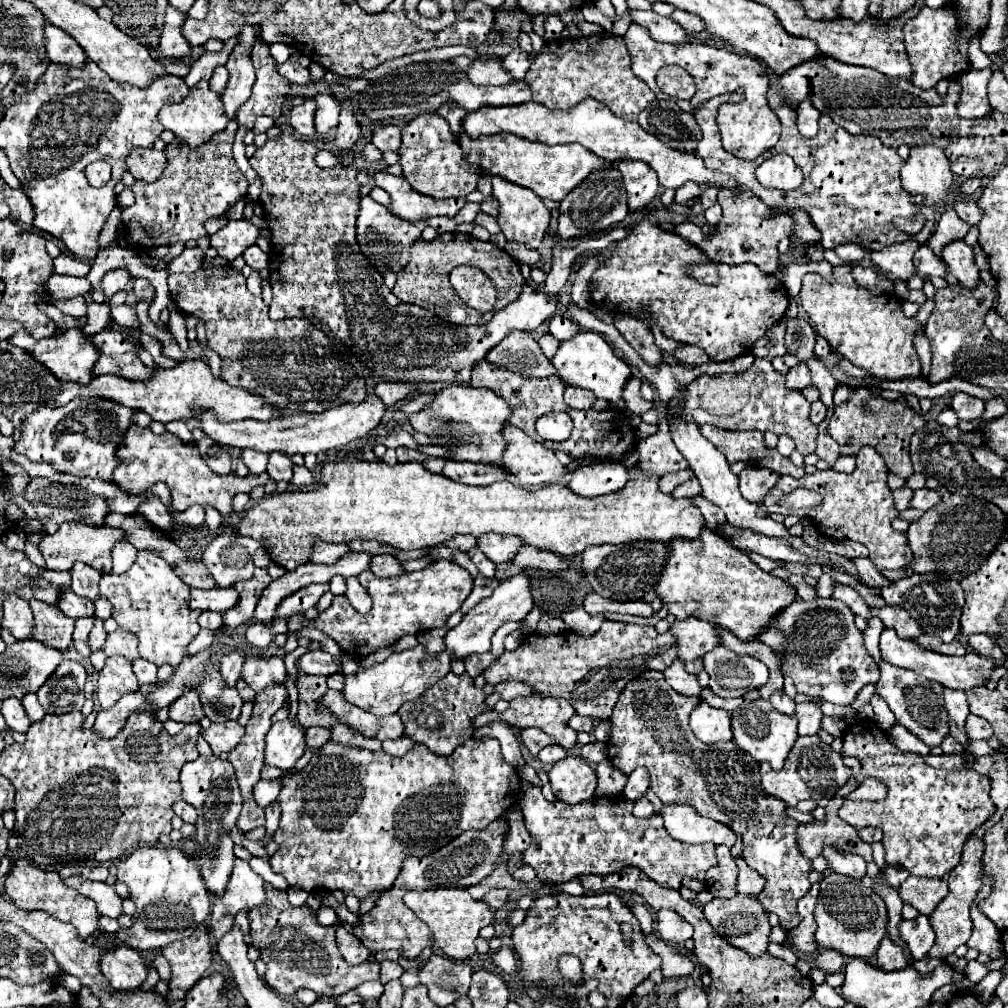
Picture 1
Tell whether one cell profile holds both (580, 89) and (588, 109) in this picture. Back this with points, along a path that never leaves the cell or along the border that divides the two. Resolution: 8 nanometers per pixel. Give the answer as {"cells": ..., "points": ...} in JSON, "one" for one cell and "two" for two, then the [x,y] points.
{"cells":"two","points":[[544,105],[550,109],[569,109],[580,103],[580,101],[592,97],[592,99],[600,101],[601,104],[607,105],[614,115],[626,121]]}

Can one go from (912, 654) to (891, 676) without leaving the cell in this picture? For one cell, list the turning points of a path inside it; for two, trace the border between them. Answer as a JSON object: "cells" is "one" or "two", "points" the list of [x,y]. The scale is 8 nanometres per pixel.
{"cells":"two","points":[[881,660],[887,661],[896,667],[922,674],[932,681],[940,682],[943,686]]}

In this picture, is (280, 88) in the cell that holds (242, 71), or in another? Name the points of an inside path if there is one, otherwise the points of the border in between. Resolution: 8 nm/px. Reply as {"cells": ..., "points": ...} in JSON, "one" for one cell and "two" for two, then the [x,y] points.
{"cells":"two","points":[[236,120],[240,107],[250,98],[251,90],[255,83],[251,50],[256,44],[257,38],[261,35]]}

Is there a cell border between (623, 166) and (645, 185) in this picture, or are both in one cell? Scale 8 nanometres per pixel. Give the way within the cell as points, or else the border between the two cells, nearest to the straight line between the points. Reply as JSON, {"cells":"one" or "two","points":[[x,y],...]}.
{"cells":"one","points":[[631,185]]}

